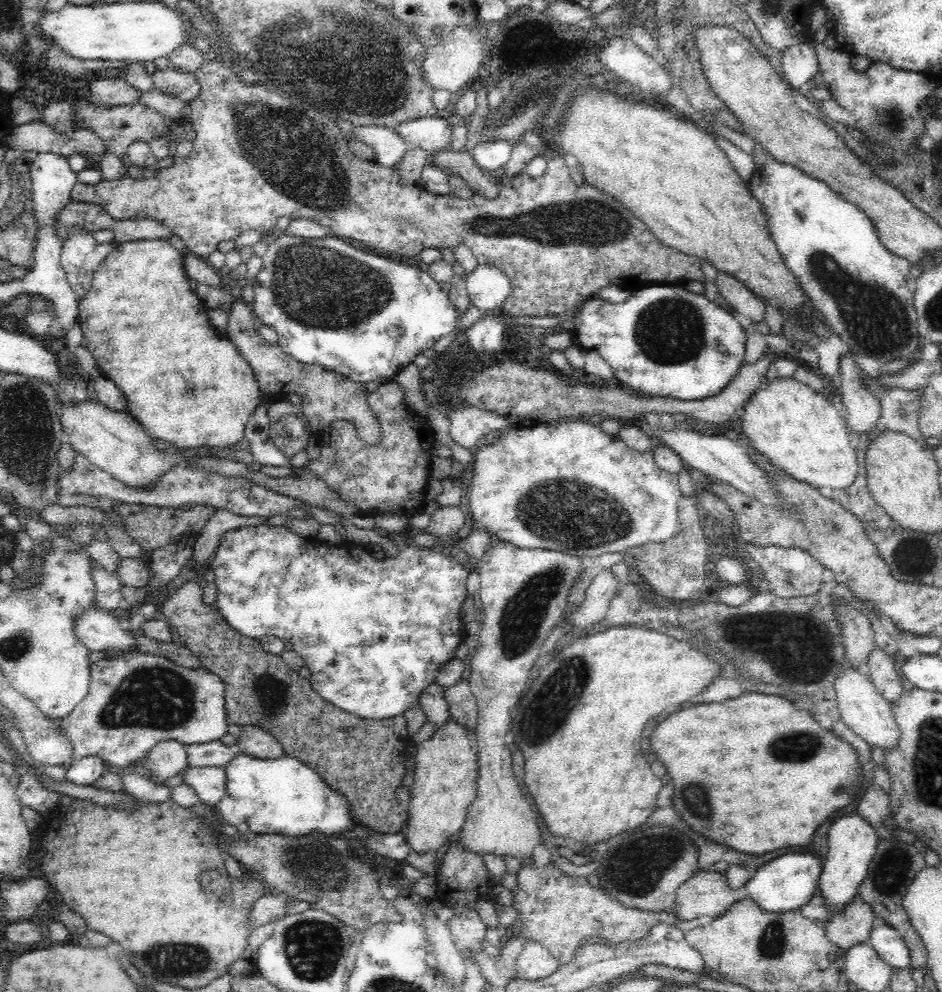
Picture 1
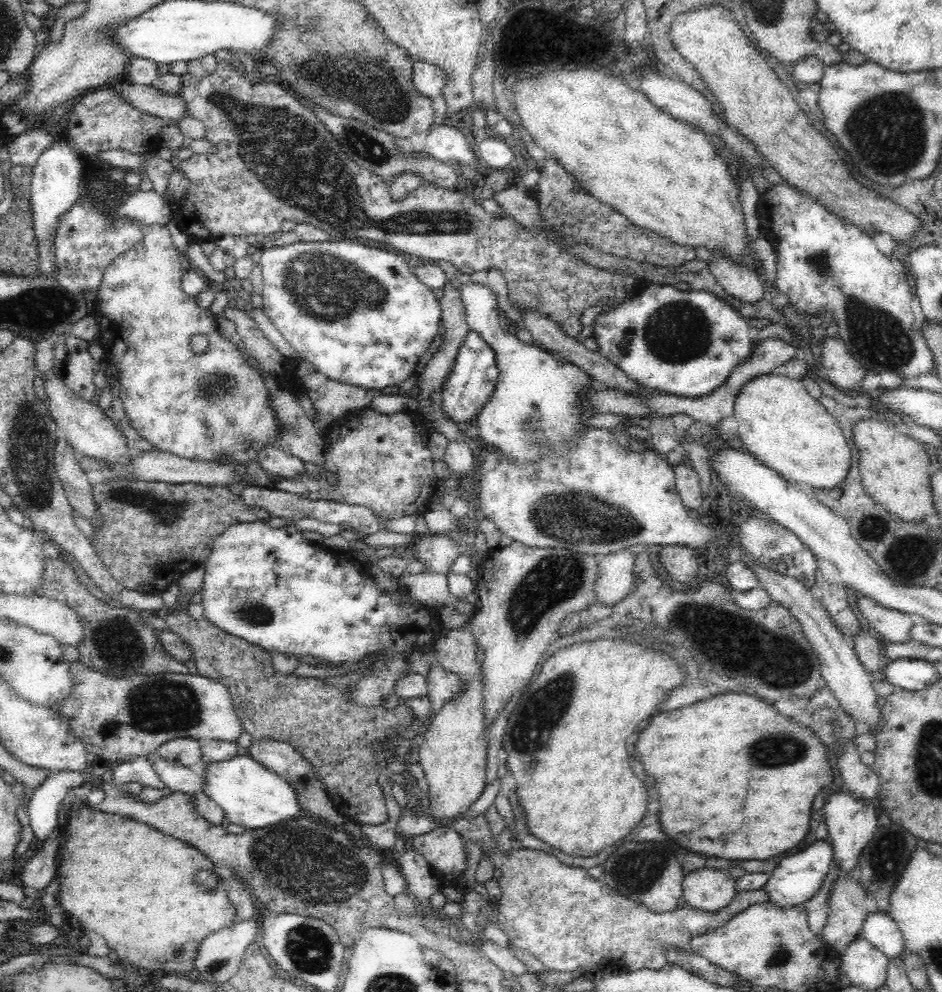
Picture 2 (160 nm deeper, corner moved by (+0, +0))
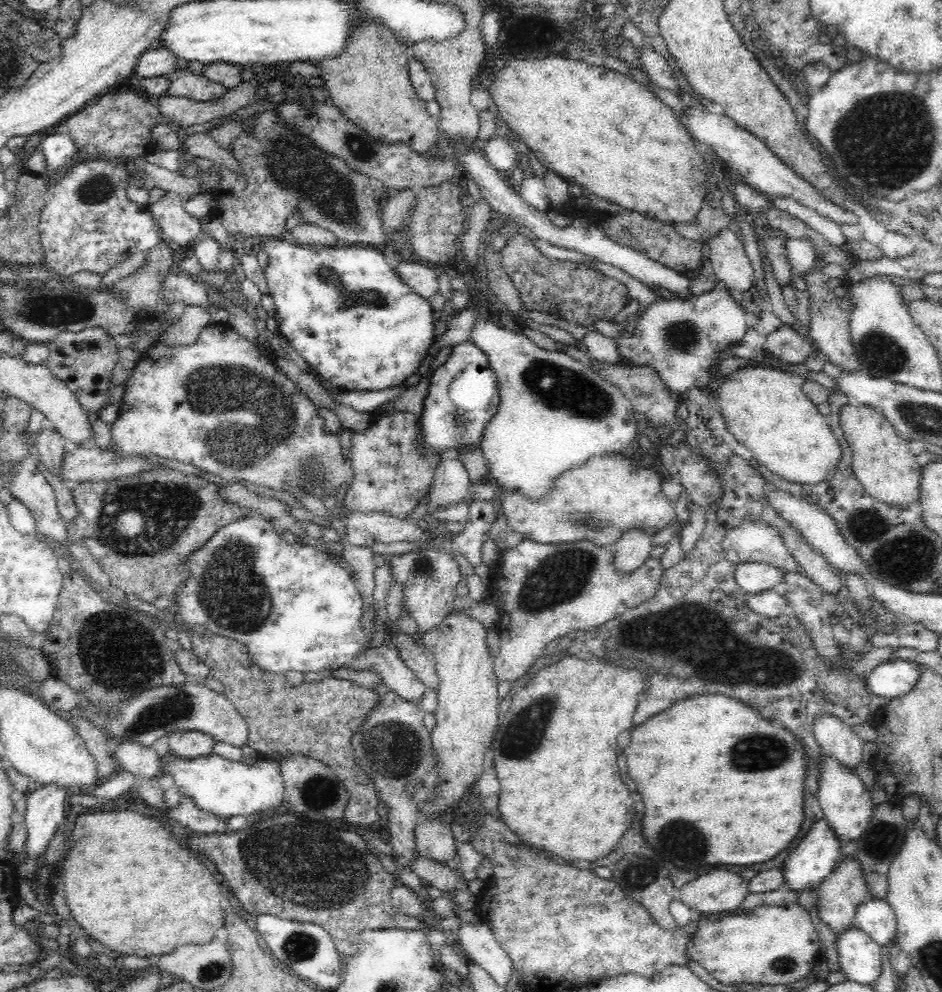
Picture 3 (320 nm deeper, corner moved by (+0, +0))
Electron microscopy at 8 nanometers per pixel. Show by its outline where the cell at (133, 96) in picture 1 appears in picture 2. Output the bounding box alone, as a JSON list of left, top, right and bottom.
[115,82,190,124]

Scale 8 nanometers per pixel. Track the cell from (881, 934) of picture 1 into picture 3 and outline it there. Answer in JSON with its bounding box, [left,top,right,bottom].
[854,897,897,948]

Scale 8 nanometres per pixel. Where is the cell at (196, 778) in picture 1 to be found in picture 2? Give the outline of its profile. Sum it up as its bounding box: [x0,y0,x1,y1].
[146,754,202,794]

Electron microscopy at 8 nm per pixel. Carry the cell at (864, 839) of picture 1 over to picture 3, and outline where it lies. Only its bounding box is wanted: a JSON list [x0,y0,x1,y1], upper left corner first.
[818,755,875,840]

